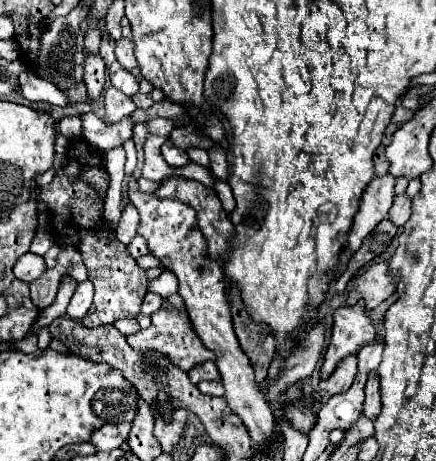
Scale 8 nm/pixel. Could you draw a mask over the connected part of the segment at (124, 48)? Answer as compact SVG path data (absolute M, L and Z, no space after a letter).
M118 38L116 40L116 58L126 70L132 70L138 66L138 62L134 58L134 44L130 38Z

